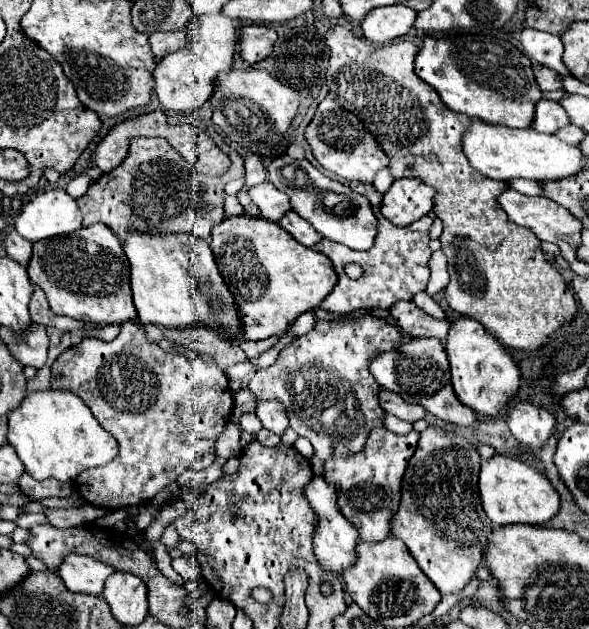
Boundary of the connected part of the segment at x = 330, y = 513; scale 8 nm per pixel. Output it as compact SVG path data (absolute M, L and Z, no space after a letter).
M315 476L311 484L305 488L305 496L313 510L319 516L319 528L315 534L315 556L325 572L331 574L343 574L347 568L351 568L357 562L357 552L355 546L359 544L359 532L357 528L351 526L351 522L339 512L337 506L337 490L333 484L327 484L323 476Z

